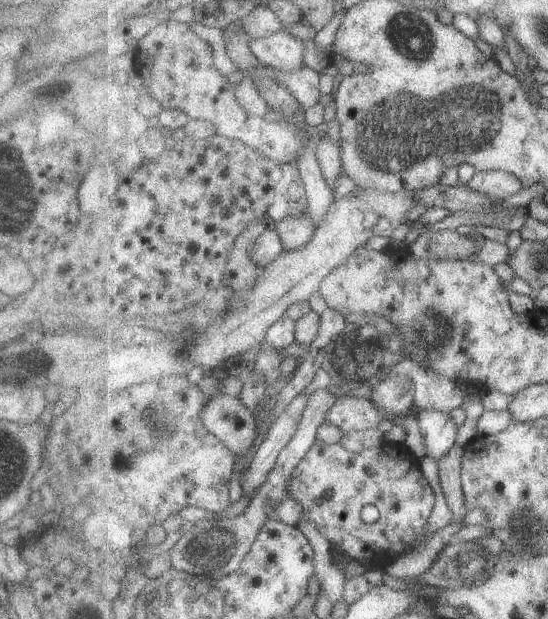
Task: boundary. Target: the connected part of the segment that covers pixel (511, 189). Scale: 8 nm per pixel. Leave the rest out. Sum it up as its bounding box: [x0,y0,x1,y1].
[465,170,528,200]

